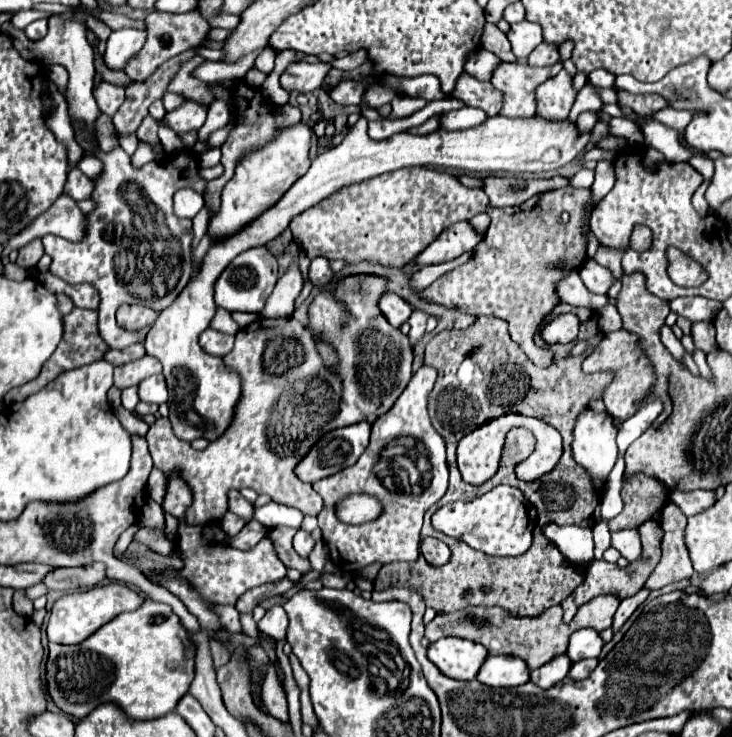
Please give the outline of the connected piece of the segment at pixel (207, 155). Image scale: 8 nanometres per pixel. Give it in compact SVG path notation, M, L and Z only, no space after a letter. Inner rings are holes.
M220 148L211 149L198 156L198 164L201 168L210 168L220 163L221 159Z

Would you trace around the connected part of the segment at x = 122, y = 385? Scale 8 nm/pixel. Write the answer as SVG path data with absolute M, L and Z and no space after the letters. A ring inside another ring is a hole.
M146 355L142 359L138 359L138 361L132 361L132 363L126 363L122 367L116 367L114 369L114 385L118 389L126 389L126 387L138 385L142 379L146 379L150 375L158 375L158 373L162 373L160 361Z

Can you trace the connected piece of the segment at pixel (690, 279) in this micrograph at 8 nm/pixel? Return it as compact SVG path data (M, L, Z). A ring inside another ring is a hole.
M670 247L666 249L666 253L670 259L668 273L675 284L682 287L696 287L706 279L706 271L698 263L694 263L692 258L684 257L680 249Z

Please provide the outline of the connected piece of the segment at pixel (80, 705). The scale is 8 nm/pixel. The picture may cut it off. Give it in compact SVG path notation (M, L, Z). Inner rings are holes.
M144 601L132 613L122 613L114 617L110 623L102 625L94 635L78 645L48 645L48 661L46 661L46 683L48 695L64 713L84 719L90 711L94 711L102 703L118 705L130 719L158 719L166 713L174 711L178 699L188 691L194 679L194 645L188 641L186 629L180 619L174 615L170 605Z

